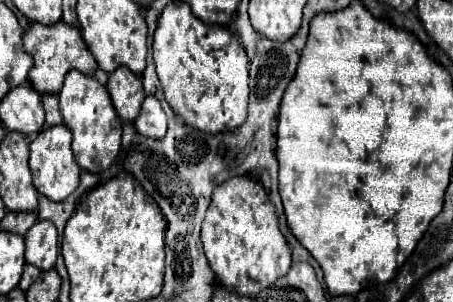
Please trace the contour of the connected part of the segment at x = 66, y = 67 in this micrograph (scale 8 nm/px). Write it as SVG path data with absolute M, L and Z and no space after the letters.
M63 21L53 23L53 25L33 23L31 29L23 35L23 43L25 43L25 51L35 59L35 65L29 71L29 81L37 93L55 93L57 95L59 89L63 87L65 75L71 69L77 69L83 75L95 75L97 61L95 61L93 53L87 49L83 37L81 37L81 31L73 25L67 25Z

